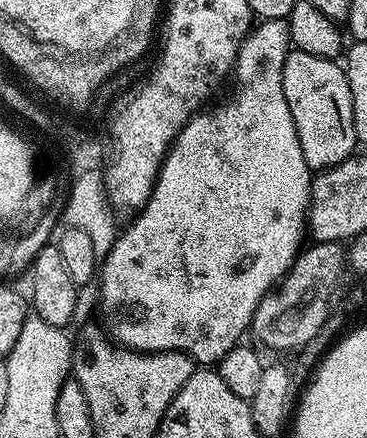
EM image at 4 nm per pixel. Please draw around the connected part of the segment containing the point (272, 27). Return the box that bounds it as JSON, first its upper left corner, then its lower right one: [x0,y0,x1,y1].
[98,20,313,365]

